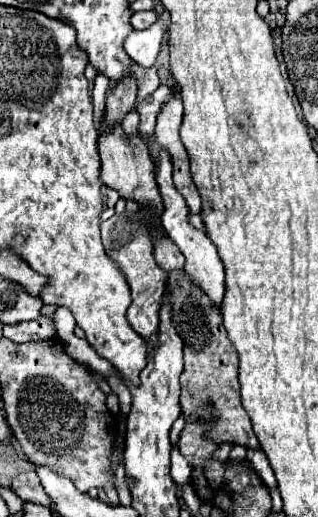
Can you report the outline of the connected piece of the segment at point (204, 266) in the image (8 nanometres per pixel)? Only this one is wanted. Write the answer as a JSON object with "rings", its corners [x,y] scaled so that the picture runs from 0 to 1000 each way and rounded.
{"rings":[[[516,284],[497,288],[497,308],[491,308],[491,354],[516,389],[516,416],[509,416],[509,439],[516,447],[535,455],[535,462],[560,474],[560,482],[579,489],[585,497],[585,528],[597,532],[597,544],[629,555],[629,563],[648,563],[648,574],[673,586],[673,594],[698,594],[698,578],[704,578],[704,516],[698,505],[679,489],[679,478],[667,474],[667,466],[648,458],[642,447],[610,443],[591,431],[591,400],[585,389],[572,385],[572,377],[553,369],[547,354],[541,354],[541,311],[535,300]]]}

